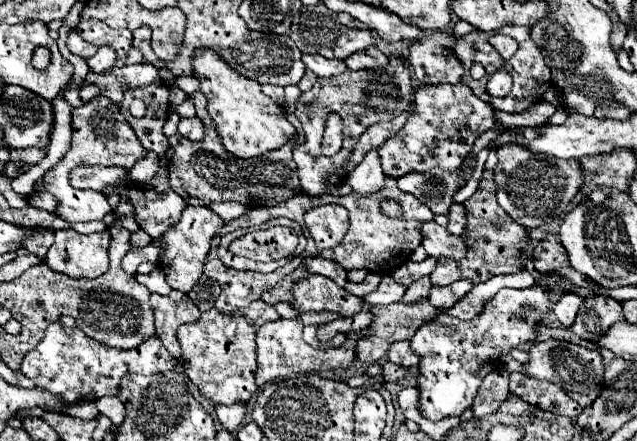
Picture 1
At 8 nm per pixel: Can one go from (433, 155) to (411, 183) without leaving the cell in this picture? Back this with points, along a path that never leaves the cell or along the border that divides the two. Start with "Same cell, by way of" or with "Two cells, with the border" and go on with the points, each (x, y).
Two cells, with the border (397, 178), (411, 171), (425, 172), (432, 171), (434, 168), (454, 171), (462, 165), (462, 160), (472, 152)

